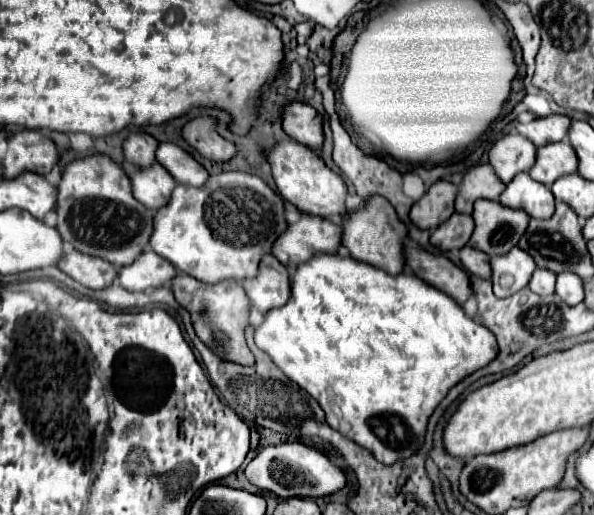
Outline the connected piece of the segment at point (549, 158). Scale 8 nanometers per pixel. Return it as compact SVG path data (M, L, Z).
M554 142L536 150L536 162L528 174L536 182L552 186L562 174L576 172L576 166L578 160L574 148L566 142Z

